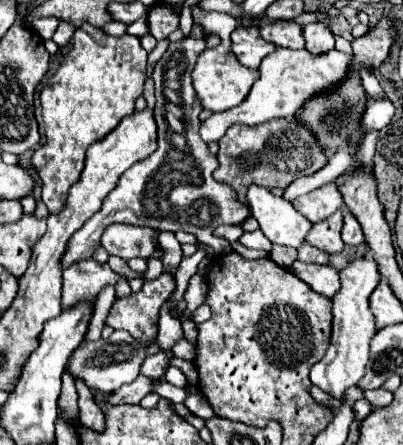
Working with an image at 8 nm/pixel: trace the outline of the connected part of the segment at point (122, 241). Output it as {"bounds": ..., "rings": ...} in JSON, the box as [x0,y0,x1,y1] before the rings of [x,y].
{"bounds":[102,224,156,260],"rings":[[[112,224],[102,234],[102,248],[110,256],[120,256],[124,260],[130,258],[148,258],[152,250],[156,250],[152,242],[154,230],[140,228],[132,224]]]}

